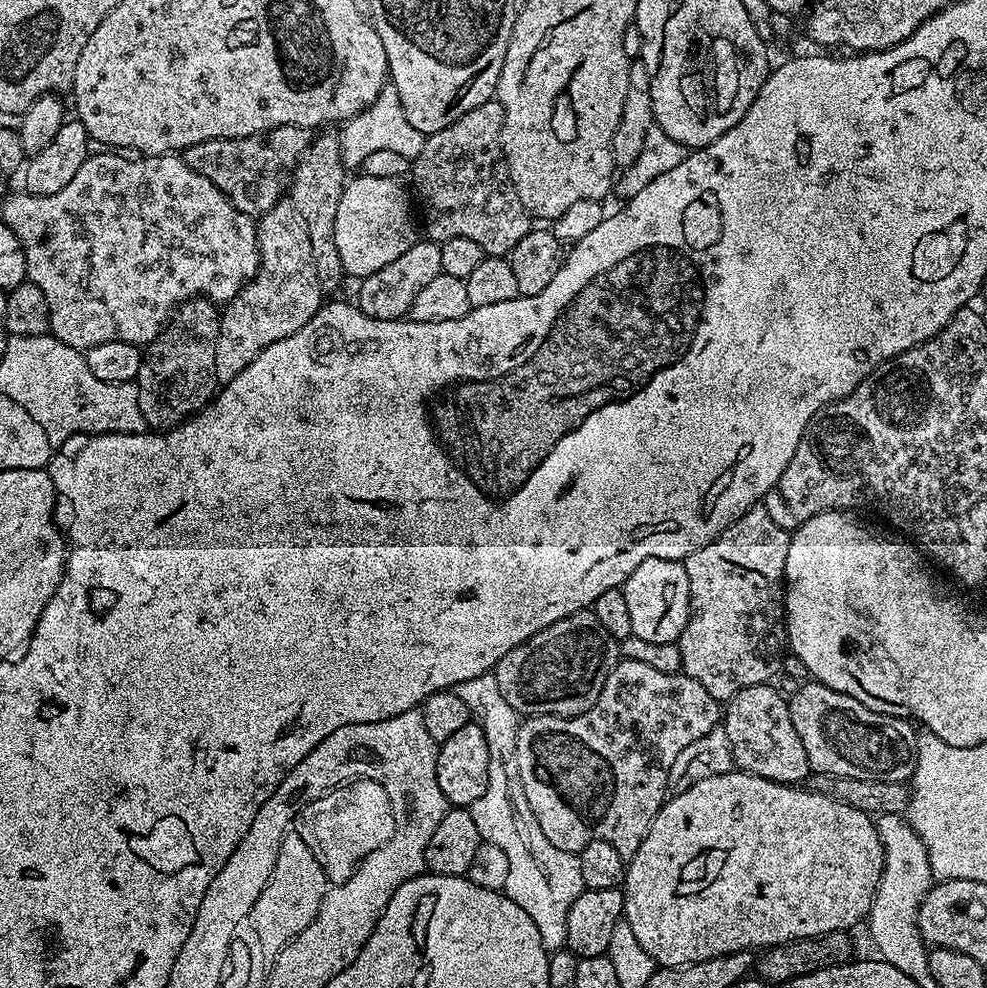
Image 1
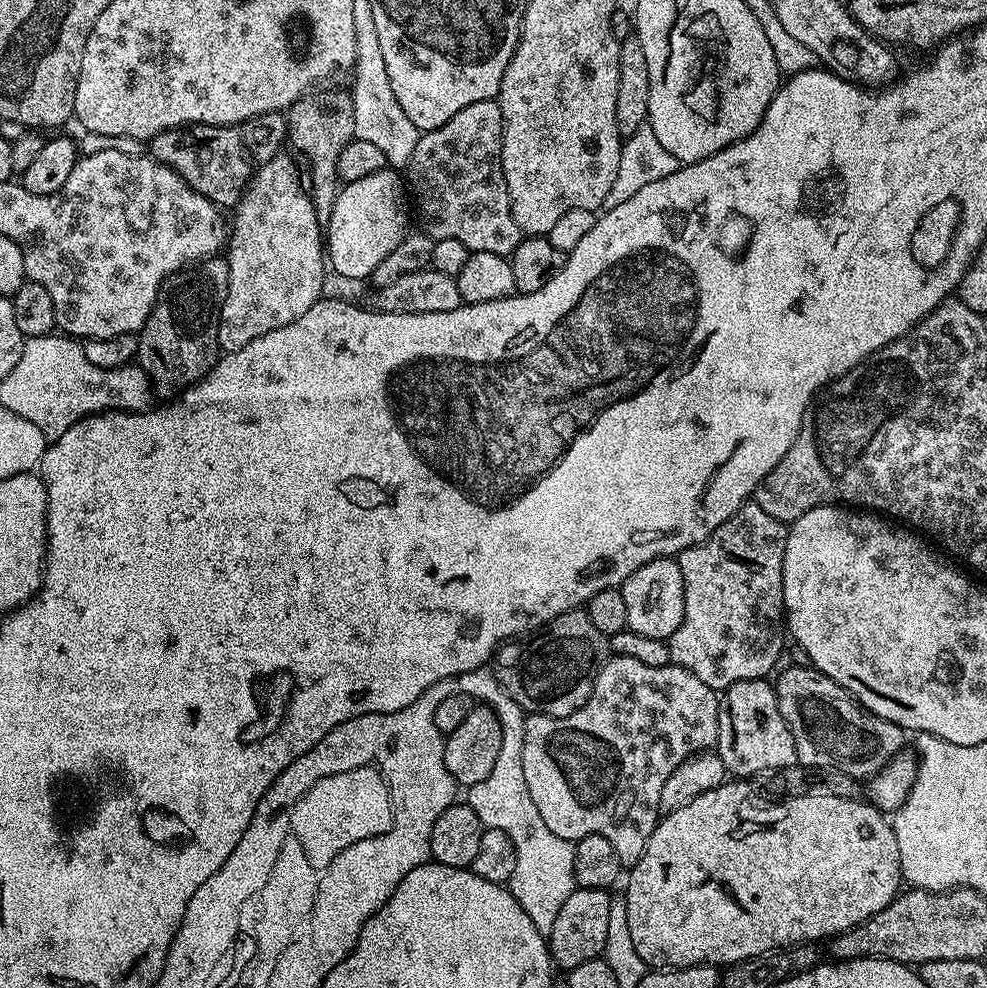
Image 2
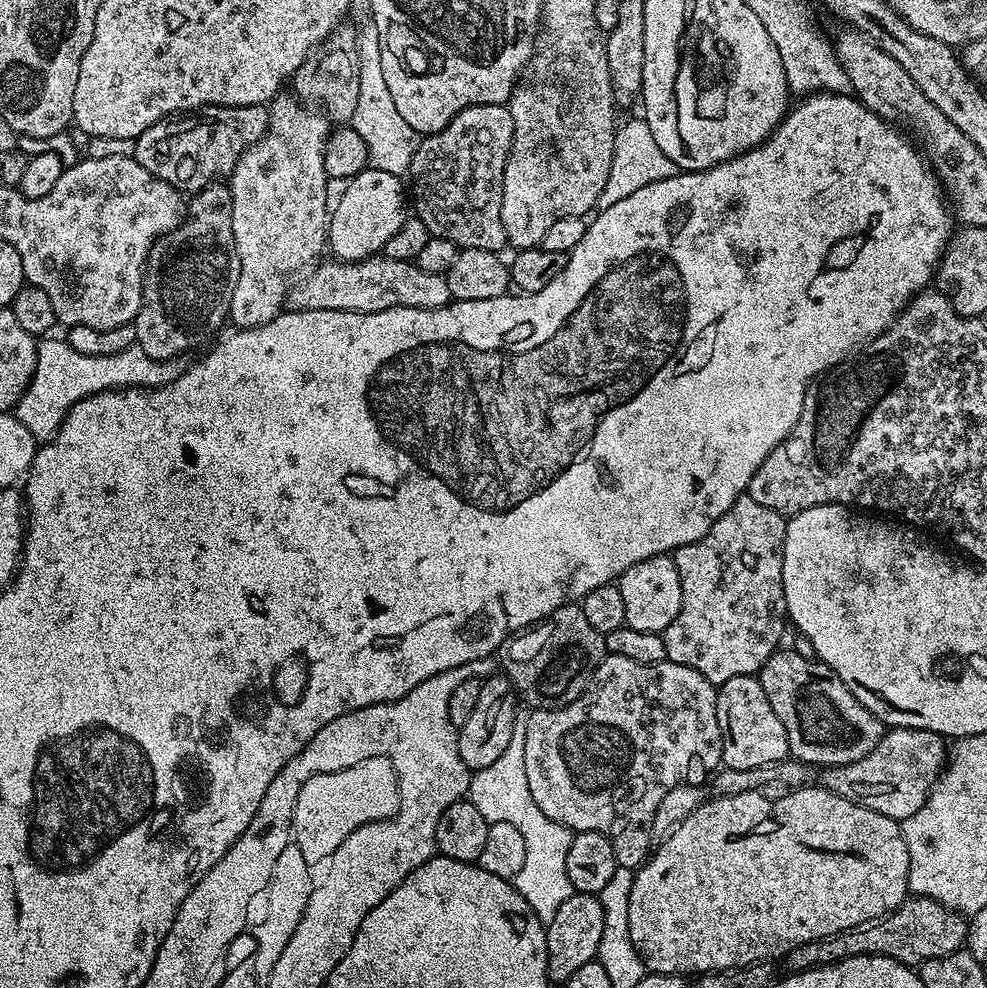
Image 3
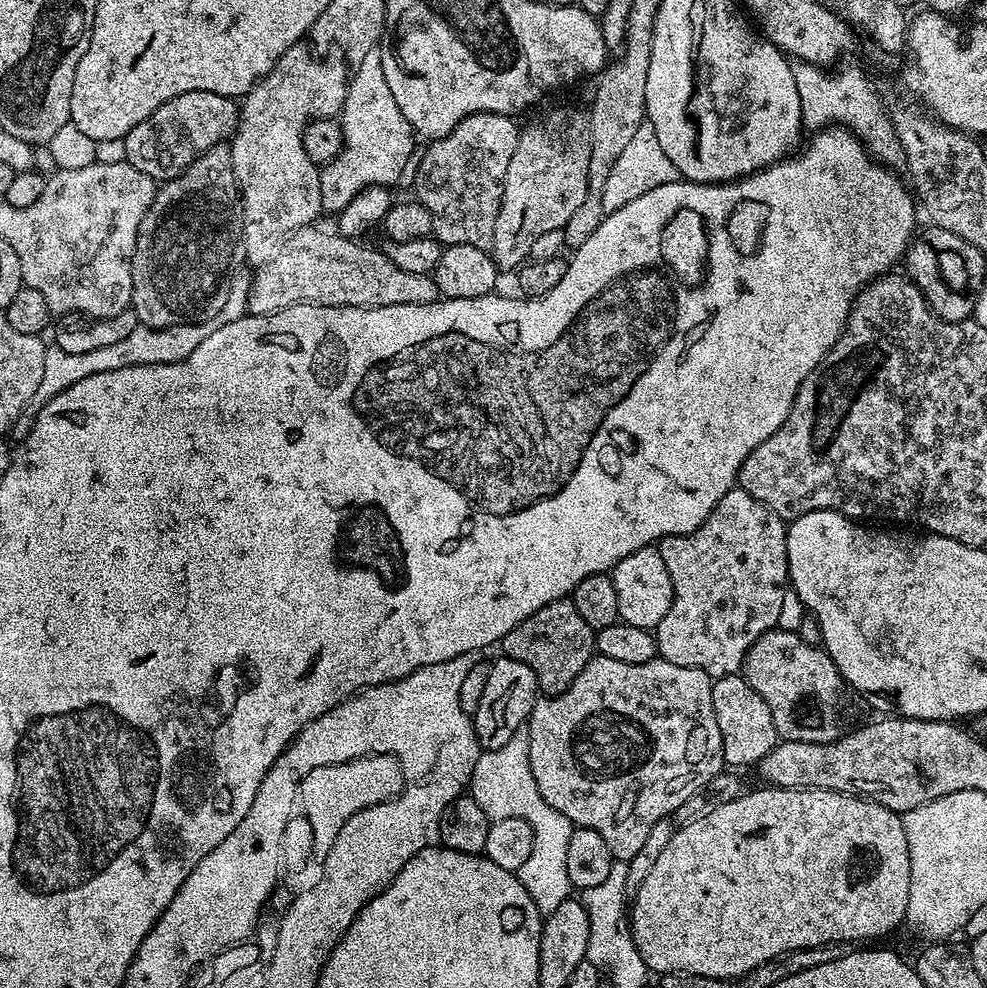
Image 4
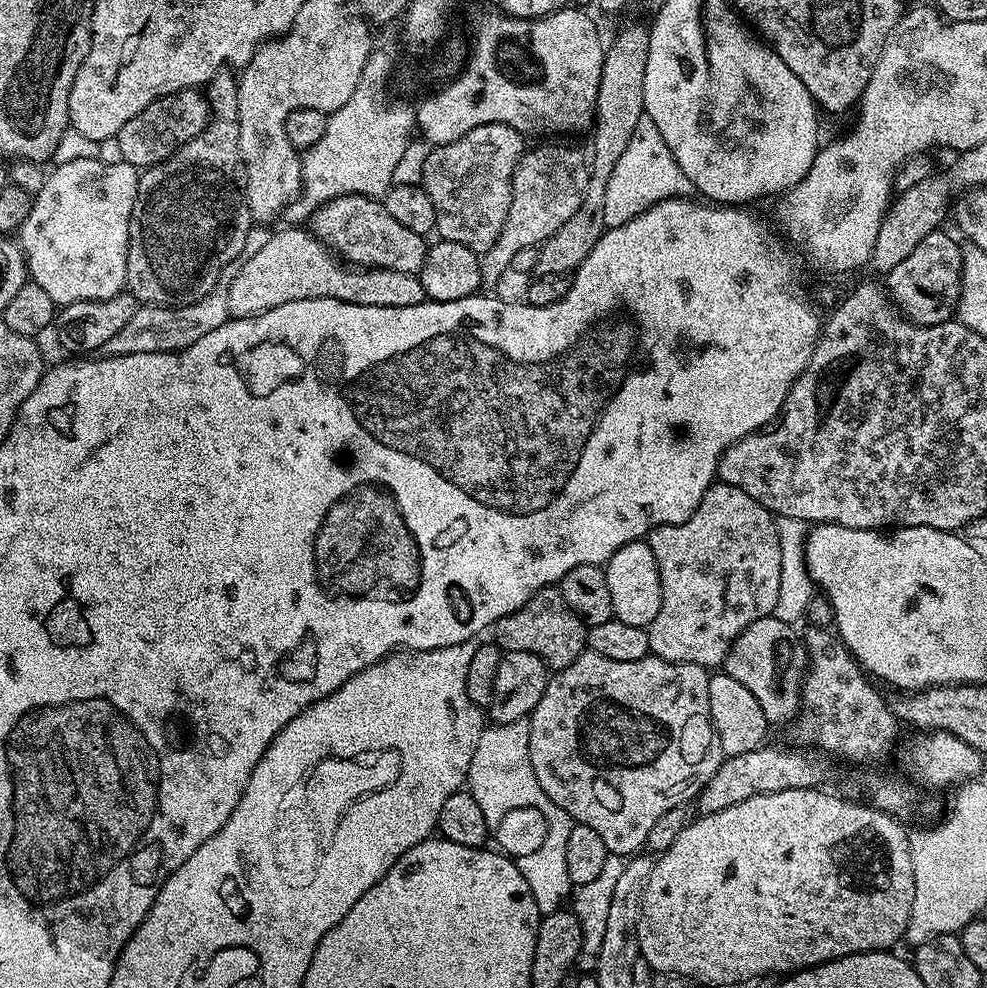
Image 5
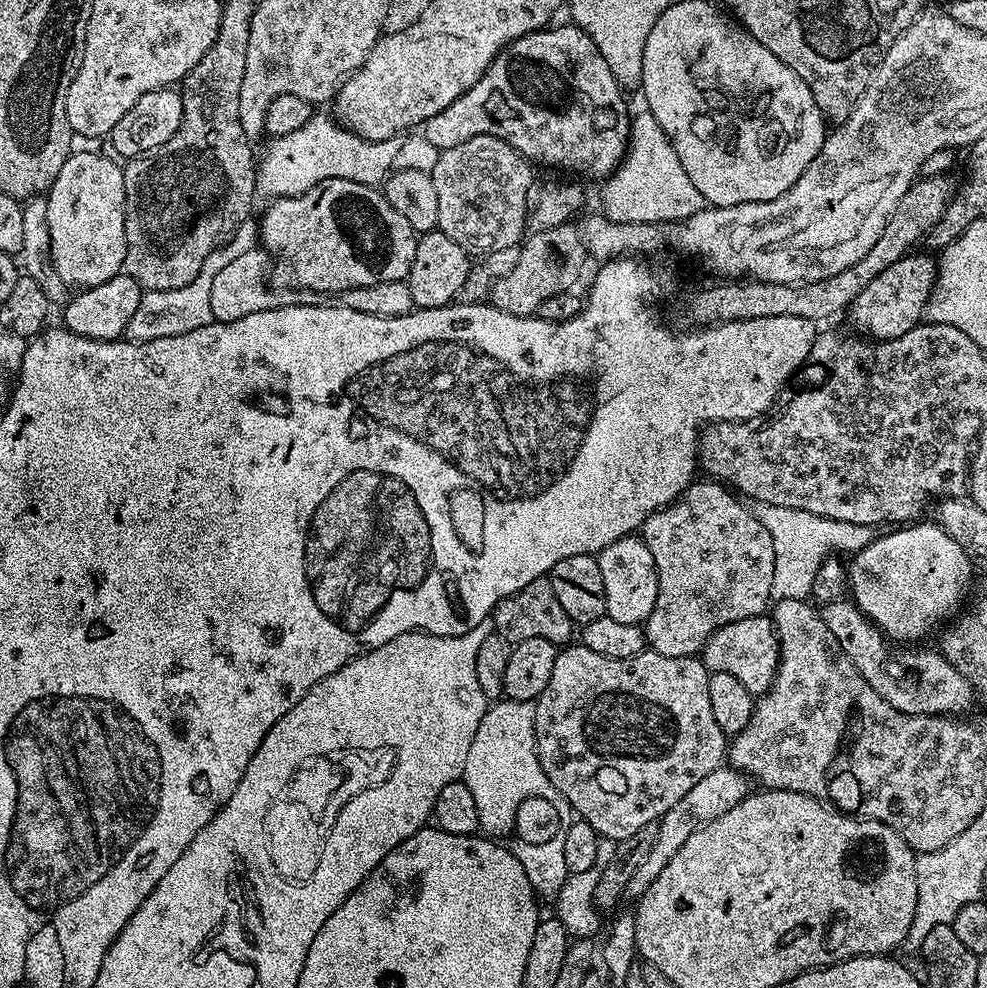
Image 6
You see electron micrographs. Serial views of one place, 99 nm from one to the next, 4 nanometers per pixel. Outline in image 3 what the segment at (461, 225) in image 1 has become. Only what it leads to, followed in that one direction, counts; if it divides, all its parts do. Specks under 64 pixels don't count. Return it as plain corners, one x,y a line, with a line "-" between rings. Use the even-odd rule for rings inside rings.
475,104
466,110
462,110
453,120
442,130
437,132
429,132
421,139
417,150
414,151
413,161
407,171
409,177
412,176
412,188
410,184
410,200
416,203
415,215
423,222
428,231
429,237
437,236
438,238
446,238
450,242
454,242
457,249
461,248
477,248
478,250
486,250
487,252
503,253
503,248
509,247
508,238
506,236
506,226
502,226
502,194
504,193
504,171
506,170
506,162
508,155
512,149
512,139
514,138
514,118
511,117
507,104

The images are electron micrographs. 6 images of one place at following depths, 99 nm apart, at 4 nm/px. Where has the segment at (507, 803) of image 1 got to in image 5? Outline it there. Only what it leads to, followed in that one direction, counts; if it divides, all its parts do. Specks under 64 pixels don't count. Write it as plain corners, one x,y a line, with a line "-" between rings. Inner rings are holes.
522,719
509,724
492,724
485,727
478,738
478,746
474,746
474,758
470,758
467,791
476,788
476,795
480,796
478,806
484,808
484,780
508,780
512,784
512,792
516,792
516,800
512,804
530,806
542,810
546,818
546,841
531,854
524,854
515,859
526,884
530,886
534,902
541,914
559,911
566,896
571,895
572,883
566,867
566,842
570,839
570,830
574,821
562,806
550,802
550,798
538,786
538,778
534,778
534,766
530,766
530,734
528,720

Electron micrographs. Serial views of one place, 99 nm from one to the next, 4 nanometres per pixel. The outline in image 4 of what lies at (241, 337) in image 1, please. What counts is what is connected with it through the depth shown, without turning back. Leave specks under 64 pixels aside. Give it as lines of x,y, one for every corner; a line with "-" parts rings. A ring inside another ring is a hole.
301,42
286,50
268,75
243,97
240,123
230,147
234,178
240,187
240,205
244,208
242,234
249,265
265,264
293,232
309,227
315,221
312,219
321,215
321,169
306,155
302,134
311,120
341,115
349,79
350,72
343,59
321,58
307,43

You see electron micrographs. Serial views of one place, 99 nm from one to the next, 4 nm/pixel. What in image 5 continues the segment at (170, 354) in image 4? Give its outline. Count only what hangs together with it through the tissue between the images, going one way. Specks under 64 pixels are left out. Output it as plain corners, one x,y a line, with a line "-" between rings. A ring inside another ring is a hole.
227,283
217,284
209,296
182,308
163,308
157,304
146,304
137,307
134,318
106,342
102,352
105,356
125,356
126,354
154,354
155,352
180,352
186,346
194,346
198,338
218,330
230,319
228,314

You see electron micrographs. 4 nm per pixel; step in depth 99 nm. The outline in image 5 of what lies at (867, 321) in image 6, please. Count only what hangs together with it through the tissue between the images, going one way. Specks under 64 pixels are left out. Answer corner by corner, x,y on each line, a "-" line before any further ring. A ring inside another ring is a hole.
944,230
926,234
926,238
914,246
903,262
898,262
894,270
886,273
888,295
901,313
914,324
945,324
957,315
964,254
961,245
956,245
957,237
953,236
947,236

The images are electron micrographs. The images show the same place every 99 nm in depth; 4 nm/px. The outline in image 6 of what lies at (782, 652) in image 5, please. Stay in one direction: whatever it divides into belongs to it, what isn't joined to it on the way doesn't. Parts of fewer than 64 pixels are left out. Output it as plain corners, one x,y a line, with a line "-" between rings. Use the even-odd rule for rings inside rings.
771,615
742,618
714,630
714,634
710,634
704,644
702,659
709,673
730,674
733,678
738,678
738,682
742,682
742,686
746,686
753,697
763,696
774,682
780,665
780,640
776,636

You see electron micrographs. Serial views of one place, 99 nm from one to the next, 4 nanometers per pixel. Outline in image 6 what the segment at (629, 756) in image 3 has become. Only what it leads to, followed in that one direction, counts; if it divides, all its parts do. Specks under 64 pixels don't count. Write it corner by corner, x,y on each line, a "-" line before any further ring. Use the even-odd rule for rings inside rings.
569,643
561,647
554,658
554,670
550,674
550,682
546,682
546,690
542,690
540,697
534,701
536,717
534,730
536,731
536,753
538,762
550,778
550,782
557,791
561,801
565,800
576,811
575,815
584,820
600,837
623,842
631,838
642,827
655,824
660,817
683,798
698,781
706,778
710,770
721,767
726,760
726,737
724,731
714,722
714,709
710,706
709,671
703,659
696,656
670,658
666,654
658,654
651,650
638,653
634,658
602,658
602,654
594,654
585,644

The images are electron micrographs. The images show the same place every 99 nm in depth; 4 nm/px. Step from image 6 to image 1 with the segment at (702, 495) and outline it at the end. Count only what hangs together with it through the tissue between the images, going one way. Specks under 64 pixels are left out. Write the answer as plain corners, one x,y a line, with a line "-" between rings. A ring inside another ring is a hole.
762,506
751,508
746,514
742,514
742,518
738,518
726,530
722,530
722,534
718,538
714,538
714,542
710,542
706,546
702,546
702,550
694,550
694,554
690,554
682,561
684,569
686,570
686,578
690,582
690,610
688,611
688,621
682,630
679,638
680,653
682,654
682,672
683,675
694,678
694,682
699,682
704,689
710,694
710,698
721,702
727,702
731,696
738,694
738,690
742,690
746,686
754,686
755,684
767,684
773,678
772,675
777,675
780,672
780,663
784,661
784,654
786,651
786,617
784,615
784,571
786,570
786,554
788,553
788,541
790,539
789,529
778,526
778,522
773,522
770,519
770,514
766,514
766,510

